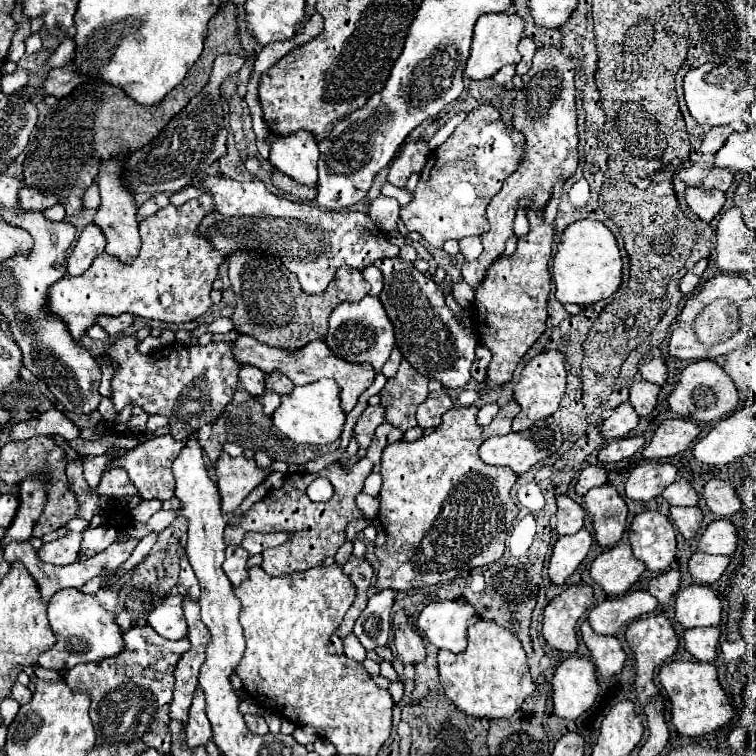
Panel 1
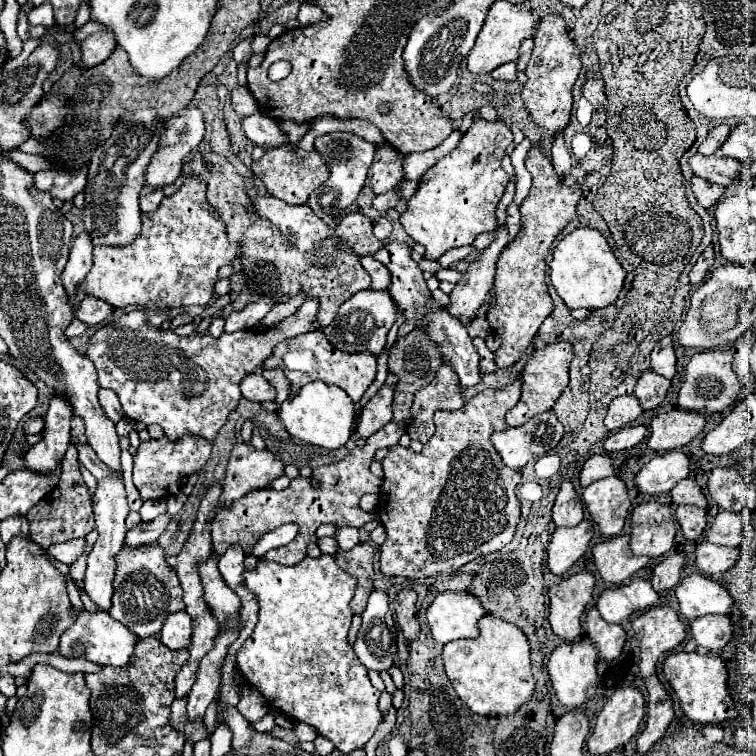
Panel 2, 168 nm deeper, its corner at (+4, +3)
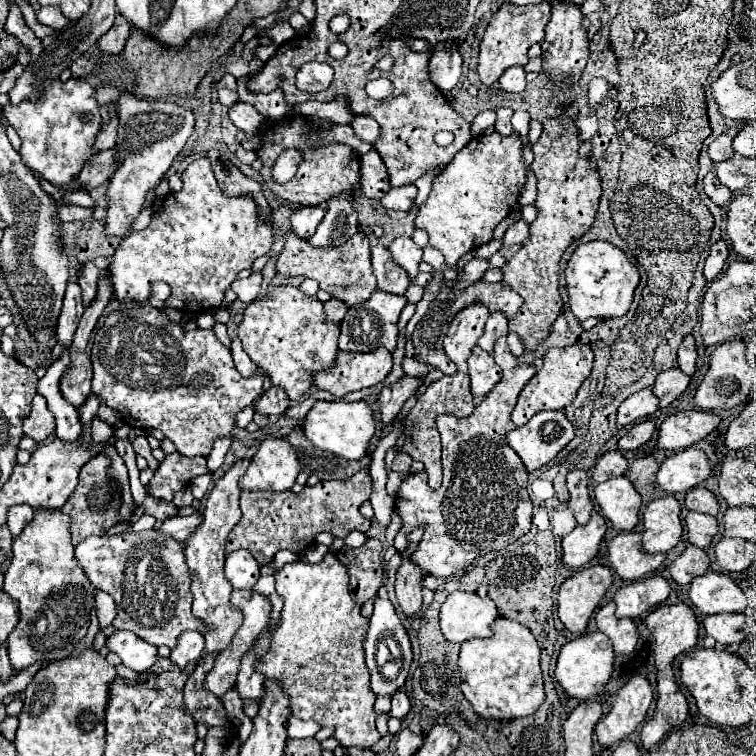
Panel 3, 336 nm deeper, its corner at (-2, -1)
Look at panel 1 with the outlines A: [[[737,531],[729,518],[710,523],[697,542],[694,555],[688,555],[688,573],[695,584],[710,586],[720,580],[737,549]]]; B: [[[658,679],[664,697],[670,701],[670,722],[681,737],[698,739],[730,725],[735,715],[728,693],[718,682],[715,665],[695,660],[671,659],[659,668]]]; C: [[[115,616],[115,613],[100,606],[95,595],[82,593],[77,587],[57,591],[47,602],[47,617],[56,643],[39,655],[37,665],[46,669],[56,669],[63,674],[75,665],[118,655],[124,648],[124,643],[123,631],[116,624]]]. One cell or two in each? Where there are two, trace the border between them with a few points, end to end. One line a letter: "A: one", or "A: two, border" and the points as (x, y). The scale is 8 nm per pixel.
A: two, border (695, 551), (707, 554), (729, 555), (731, 557)
B: one
C: one

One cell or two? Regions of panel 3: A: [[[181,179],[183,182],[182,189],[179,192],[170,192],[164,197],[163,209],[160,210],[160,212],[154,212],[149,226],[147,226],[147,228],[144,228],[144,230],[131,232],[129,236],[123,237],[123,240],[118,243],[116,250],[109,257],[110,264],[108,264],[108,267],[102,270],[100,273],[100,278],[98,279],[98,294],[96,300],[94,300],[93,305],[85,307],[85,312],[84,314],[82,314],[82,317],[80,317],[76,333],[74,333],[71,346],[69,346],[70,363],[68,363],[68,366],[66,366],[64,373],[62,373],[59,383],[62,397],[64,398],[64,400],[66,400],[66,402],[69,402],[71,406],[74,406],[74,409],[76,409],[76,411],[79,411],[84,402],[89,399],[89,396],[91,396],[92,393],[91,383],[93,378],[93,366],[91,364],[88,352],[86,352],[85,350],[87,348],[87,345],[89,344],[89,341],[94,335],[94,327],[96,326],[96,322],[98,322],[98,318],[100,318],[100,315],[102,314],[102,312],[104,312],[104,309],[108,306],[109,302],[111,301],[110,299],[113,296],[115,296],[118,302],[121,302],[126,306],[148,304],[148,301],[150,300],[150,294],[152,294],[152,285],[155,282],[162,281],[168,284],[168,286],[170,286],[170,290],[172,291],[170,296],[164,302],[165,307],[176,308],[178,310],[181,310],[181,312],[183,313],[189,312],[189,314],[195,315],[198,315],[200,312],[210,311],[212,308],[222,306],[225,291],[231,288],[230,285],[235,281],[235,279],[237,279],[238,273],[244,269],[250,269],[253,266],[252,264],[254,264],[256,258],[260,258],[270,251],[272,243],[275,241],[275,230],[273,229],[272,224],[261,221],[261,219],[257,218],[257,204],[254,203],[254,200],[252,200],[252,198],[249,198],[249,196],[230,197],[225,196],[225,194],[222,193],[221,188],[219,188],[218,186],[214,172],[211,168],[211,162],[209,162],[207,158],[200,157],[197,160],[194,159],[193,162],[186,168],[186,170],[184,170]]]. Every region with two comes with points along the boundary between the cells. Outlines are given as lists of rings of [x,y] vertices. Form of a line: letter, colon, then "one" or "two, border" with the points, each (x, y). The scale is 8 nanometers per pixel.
A: two, border (105, 269), (106, 279), (110, 284), (110, 292), (113, 295)

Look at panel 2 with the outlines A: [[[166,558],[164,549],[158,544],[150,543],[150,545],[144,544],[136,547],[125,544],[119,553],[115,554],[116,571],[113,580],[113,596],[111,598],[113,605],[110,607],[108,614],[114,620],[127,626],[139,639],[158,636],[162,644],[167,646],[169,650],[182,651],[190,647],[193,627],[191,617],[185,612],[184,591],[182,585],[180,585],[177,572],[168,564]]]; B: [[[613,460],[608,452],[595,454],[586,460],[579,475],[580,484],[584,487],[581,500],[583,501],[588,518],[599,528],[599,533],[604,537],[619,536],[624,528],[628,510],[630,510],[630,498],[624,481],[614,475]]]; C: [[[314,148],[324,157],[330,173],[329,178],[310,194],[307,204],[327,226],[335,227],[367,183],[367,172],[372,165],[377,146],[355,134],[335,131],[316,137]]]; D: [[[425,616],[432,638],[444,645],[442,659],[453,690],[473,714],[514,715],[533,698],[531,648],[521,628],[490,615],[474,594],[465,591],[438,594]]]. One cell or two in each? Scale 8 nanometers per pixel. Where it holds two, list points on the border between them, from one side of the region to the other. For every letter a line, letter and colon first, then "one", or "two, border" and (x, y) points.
A: two, border (184, 611), (180, 610), (171, 613), (163, 621), (158, 635)
B: two, border (613, 475), (596, 479), (584, 487)
C: one
D: two, border (486, 612), (478, 621), (478, 634), (476, 637), (453, 639), (444, 645)

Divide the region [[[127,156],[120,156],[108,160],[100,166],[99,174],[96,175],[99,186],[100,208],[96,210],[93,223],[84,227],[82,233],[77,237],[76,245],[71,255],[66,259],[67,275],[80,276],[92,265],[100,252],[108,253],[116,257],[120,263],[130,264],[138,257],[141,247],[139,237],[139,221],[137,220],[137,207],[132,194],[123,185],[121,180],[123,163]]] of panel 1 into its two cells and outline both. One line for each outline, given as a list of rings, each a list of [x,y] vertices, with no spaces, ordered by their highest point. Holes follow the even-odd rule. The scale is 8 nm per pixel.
[[[120,156],[108,160],[100,166],[99,174],[96,175],[99,186],[100,208],[96,210],[94,223],[101,228],[105,238],[105,253],[116,257],[120,263],[130,264],[138,257],[141,247],[139,237],[139,221],[137,220],[137,207],[132,194],[123,185],[121,180],[123,163],[127,156]]]
[[[94,222],[83,228],[71,255],[66,259],[67,275],[80,276],[92,265],[100,252],[105,252],[105,238]]]

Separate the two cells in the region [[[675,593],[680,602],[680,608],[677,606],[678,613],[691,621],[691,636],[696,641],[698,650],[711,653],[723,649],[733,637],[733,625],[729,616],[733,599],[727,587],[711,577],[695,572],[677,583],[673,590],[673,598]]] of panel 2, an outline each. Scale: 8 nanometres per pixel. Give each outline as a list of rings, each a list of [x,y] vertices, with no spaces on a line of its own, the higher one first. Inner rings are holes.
[[[699,572],[681,579],[673,590],[673,598],[675,593],[680,602],[678,613],[689,621],[710,614],[729,615],[732,611],[733,599],[727,587]]]
[[[710,614],[691,621],[691,636],[698,650],[711,653],[721,650],[733,637],[733,625],[729,615]]]

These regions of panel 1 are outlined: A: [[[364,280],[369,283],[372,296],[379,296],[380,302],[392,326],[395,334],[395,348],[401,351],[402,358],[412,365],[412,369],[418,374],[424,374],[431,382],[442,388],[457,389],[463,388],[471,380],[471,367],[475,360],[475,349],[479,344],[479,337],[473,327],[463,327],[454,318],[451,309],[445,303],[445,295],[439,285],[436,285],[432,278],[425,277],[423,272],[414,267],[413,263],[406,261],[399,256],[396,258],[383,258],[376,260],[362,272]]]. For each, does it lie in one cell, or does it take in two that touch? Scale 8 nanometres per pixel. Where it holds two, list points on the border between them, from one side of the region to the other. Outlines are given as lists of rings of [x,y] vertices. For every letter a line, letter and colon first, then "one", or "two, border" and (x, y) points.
A: two, border (373, 263), (382, 276), (382, 287), (379, 295)

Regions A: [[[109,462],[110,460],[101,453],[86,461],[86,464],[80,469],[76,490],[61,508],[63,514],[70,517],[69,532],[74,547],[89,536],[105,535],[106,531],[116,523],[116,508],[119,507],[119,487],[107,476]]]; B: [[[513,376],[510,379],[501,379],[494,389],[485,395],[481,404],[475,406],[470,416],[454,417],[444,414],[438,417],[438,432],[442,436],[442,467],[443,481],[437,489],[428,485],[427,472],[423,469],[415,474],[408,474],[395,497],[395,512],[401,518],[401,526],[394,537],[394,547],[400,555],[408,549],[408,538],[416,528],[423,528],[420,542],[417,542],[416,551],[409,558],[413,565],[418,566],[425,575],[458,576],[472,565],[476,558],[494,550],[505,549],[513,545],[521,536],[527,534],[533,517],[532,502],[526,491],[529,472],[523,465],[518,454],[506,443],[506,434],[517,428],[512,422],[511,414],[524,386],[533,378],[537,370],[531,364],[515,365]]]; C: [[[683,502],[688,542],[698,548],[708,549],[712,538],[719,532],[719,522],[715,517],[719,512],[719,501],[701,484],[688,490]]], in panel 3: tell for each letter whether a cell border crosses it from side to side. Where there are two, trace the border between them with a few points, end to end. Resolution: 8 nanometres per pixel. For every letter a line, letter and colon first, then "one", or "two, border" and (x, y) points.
A: one
B: one
C: two, border (686, 511), (700, 511), (714, 516)

